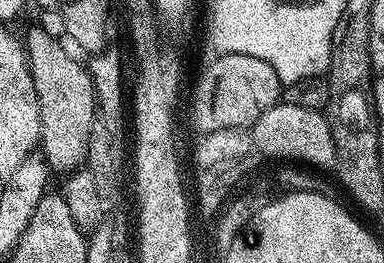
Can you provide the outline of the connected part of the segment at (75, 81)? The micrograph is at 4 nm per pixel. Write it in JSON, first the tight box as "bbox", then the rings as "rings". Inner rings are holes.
{"bbox":[24,25,96,173],"rings":[[[31,25],[26,31],[26,39],[24,38],[26,60],[40,109],[40,154],[54,173],[68,173],[86,163],[86,150],[90,144],[90,130],[96,110],[94,79],[83,60],[81,63],[66,52],[66,45],[63,40],[48,37],[48,33],[44,33],[44,29],[37,25]]]}

